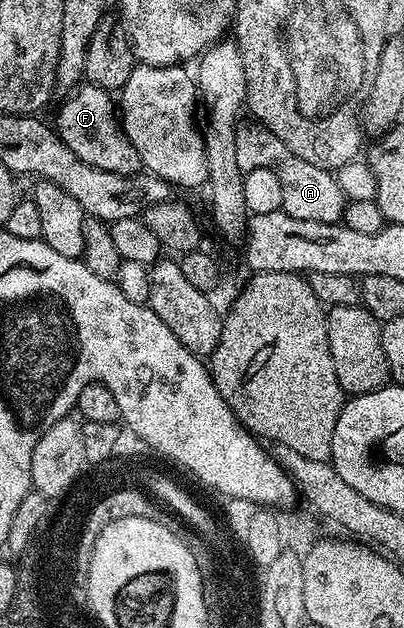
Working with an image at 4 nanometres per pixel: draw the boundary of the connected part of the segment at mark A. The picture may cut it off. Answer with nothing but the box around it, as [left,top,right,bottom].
[236,121,345,223]

